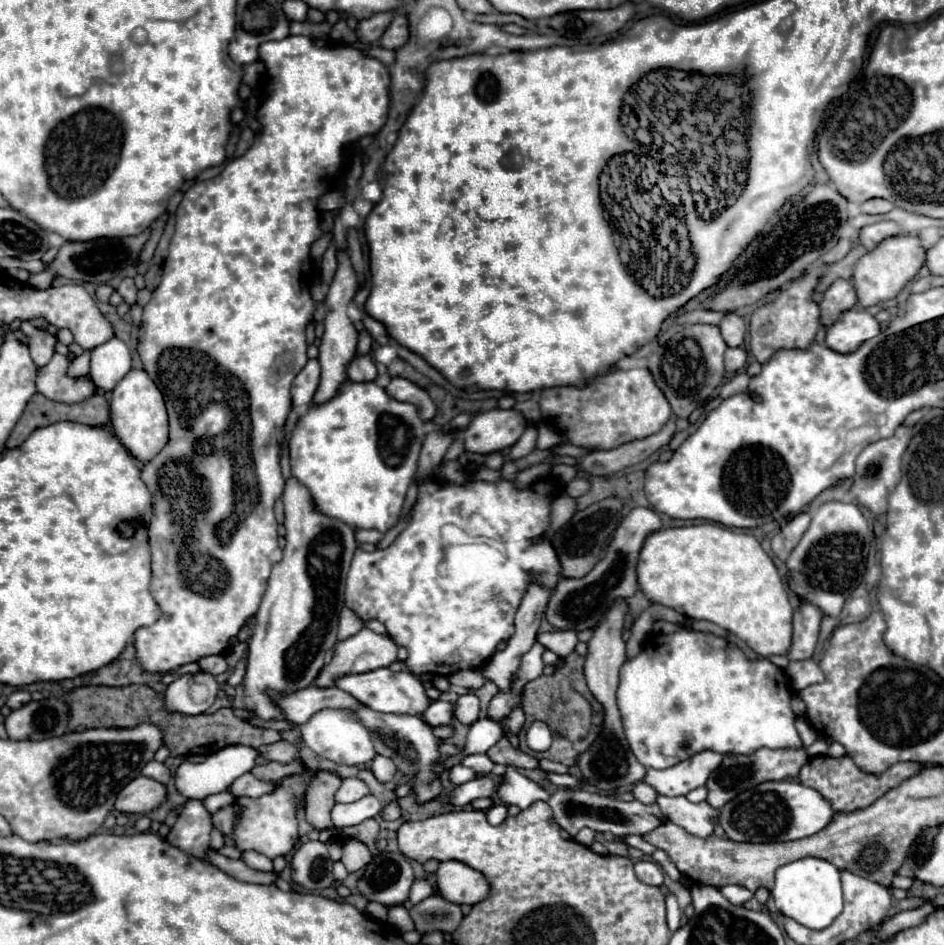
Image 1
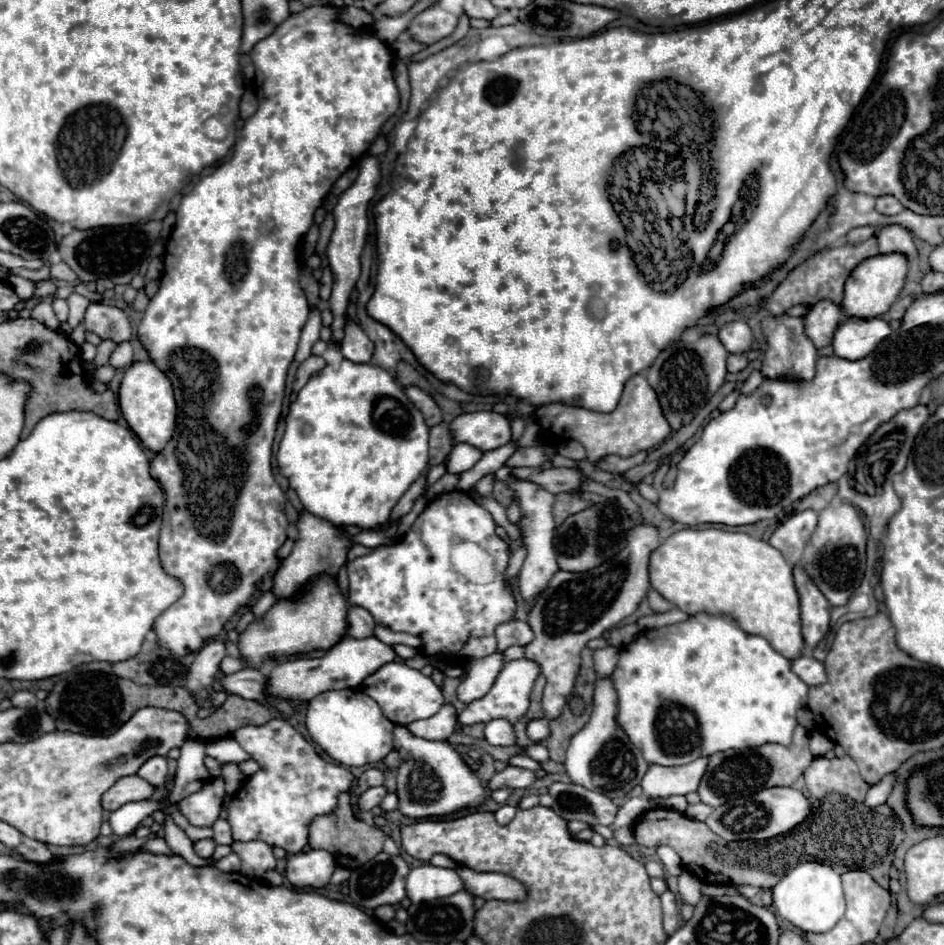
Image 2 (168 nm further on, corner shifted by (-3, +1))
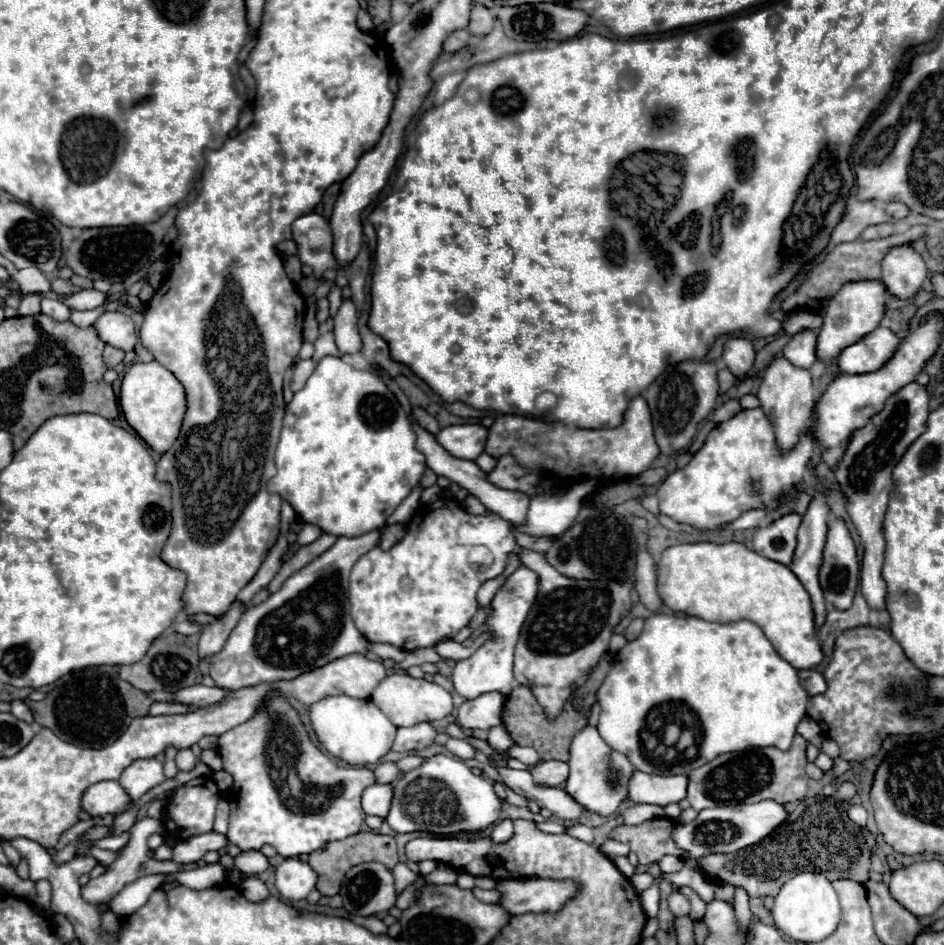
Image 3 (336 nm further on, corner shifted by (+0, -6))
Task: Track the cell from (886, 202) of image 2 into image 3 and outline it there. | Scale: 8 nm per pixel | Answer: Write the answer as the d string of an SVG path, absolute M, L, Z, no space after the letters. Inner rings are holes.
M890 202L890 204L886 204L886 212L888 212L888 216L892 216L894 220L902 220L902 218L906 218L906 216L910 214L908 206L902 204L902 202Z

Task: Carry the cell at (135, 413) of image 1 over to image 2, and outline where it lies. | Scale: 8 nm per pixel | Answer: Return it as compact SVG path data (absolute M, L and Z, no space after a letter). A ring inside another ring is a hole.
M135 361L127 369L121 387L119 387L119 407L129 423L129 427L137 433L141 439L143 447L159 453L171 439L175 431L175 415L177 415L177 405L175 405L175 395L173 395L173 385L167 379L167 375L155 367L153 361Z

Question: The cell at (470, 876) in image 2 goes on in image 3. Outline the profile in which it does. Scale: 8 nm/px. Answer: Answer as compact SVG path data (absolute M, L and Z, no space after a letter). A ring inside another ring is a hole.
M524 878L524 880L500 880L500 906L510 914L526 912L558 912L568 898L576 894L576 884L572 880L544 880L544 878Z

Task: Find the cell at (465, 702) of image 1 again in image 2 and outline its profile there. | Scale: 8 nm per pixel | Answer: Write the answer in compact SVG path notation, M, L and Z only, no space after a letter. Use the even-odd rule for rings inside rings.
M495 651L487 657L481 657L481 659L469 659L463 665L467 675L461 679L461 685L457 689L457 697L463 703L471 703L471 701L483 697L491 689L495 677L503 669L503 665L505 665L505 661L503 661L501 651Z

